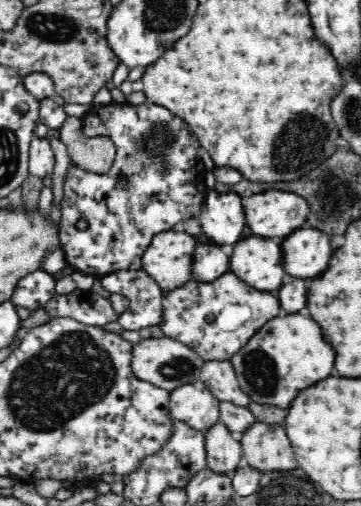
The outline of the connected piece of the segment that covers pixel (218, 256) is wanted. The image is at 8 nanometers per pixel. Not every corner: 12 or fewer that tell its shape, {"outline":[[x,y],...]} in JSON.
{"outline":[[219,247],[196,249],[197,281],[229,272],[229,255]]}

